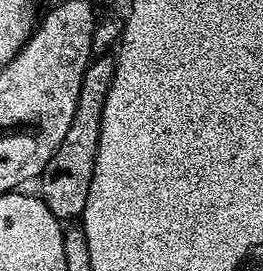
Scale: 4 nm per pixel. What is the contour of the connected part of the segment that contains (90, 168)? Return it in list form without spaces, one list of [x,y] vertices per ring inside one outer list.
[[[101,54],[90,63],[83,74],[83,86],[79,86],[79,102],[75,106],[75,118],[71,118],[71,126],[51,162],[39,177],[39,195],[41,200],[62,222],[76,221],[85,213],[87,194],[91,190],[91,174],[95,174],[95,154],[99,150],[99,130],[103,118],[103,102],[107,102],[107,90],[111,90],[111,82],[117,69],[116,59],[109,54]]]

